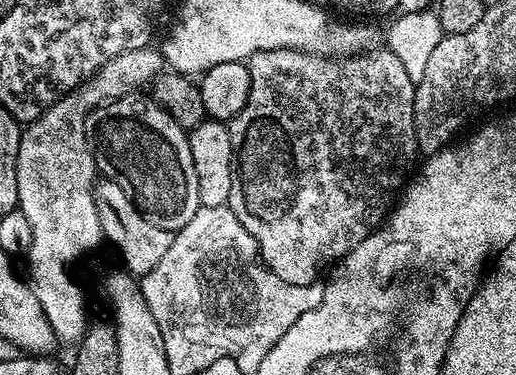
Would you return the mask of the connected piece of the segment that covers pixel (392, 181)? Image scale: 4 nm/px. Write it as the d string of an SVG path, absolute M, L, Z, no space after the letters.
M284 47L283 49L267 49L266 51L256 51L254 55L249 56L247 60L250 77L249 96L247 97L247 105L240 113L237 114L235 120L235 171L239 176L239 191L245 194L245 207L258 219L257 224L252 224L251 230L253 236L257 239L257 250L259 258L271 273L275 273L275 277L279 277L279 281L287 281L287 285L295 285L302 281L309 281L314 278L313 275L320 269L324 263L336 264L338 261L345 258L351 249L355 249L355 245L359 245L359 241L363 241L370 233L376 231L381 226L383 220L388 216L391 208L394 206L395 200L398 198L399 192L406 186L407 178L405 174L409 171L409 166L413 163L413 154L418 154L417 134L415 133L415 117L413 116L413 93L415 85L409 79L407 72L403 69L402 62L395 57L395 53L388 49L374 49L366 51L360 55L352 57L326 57L324 55L308 55L302 51L292 51Z

